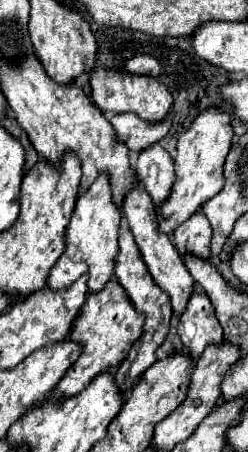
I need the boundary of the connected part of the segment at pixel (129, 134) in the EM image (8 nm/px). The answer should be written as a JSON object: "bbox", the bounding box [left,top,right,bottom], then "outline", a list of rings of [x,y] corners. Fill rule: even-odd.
{"bbox":[110,114,174,152],"outline":[[[116,114],[110,120],[110,124],[114,126],[116,136],[122,142],[126,142],[128,150],[140,152],[150,144],[160,142],[168,134],[172,126],[172,118],[174,114],[168,114],[164,122],[144,122],[142,118],[136,118],[136,114]]]}

